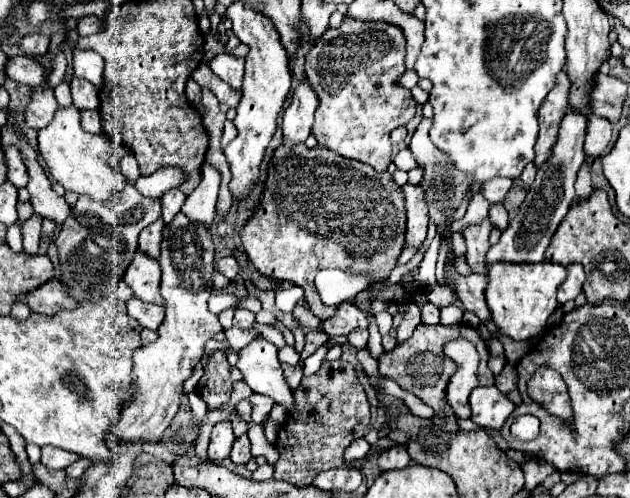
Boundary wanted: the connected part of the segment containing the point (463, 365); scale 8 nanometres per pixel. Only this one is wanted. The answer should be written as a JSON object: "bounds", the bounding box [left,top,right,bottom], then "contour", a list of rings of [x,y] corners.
{"bounds":[444,338,478,419],"contour":[[[458,338],[444,345],[446,354],[460,354],[460,367],[458,371],[450,377],[448,387],[446,387],[446,403],[452,407],[454,415],[460,419],[470,417],[470,407],[468,407],[468,395],[474,387],[478,387],[478,353],[476,347],[464,338]]]}

